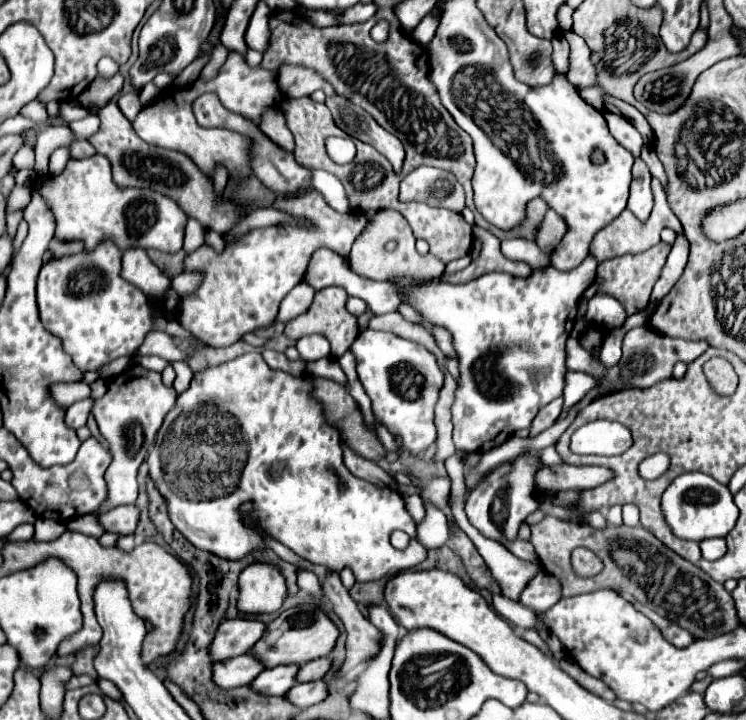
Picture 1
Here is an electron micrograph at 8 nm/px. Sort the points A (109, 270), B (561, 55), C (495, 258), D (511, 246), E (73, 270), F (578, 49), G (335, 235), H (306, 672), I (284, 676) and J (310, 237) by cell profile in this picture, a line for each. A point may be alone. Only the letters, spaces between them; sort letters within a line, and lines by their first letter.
A E
B
C
D
F
G J
H
I

